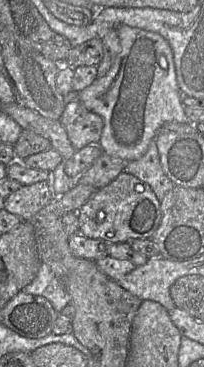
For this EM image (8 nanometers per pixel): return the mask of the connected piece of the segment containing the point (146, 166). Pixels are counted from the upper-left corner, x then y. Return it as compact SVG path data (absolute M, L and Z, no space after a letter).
M155 138L145 154L137 160L127 162L123 171L148 184L160 201L175 186L163 171Z

